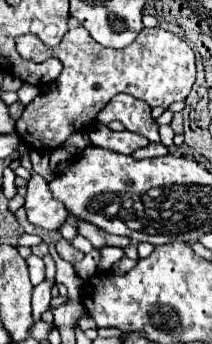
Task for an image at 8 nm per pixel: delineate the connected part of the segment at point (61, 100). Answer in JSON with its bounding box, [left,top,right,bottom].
[17,25,195,151]

